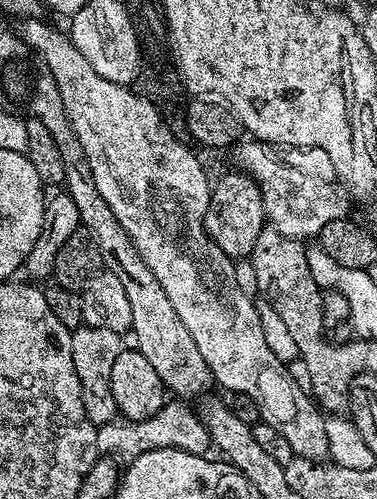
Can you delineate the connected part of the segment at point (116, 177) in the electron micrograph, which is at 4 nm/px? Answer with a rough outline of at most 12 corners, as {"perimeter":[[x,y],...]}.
{"perimeter":[[25,20],[110,206],[225,393],[323,461],[212,184],[147,96]]}

